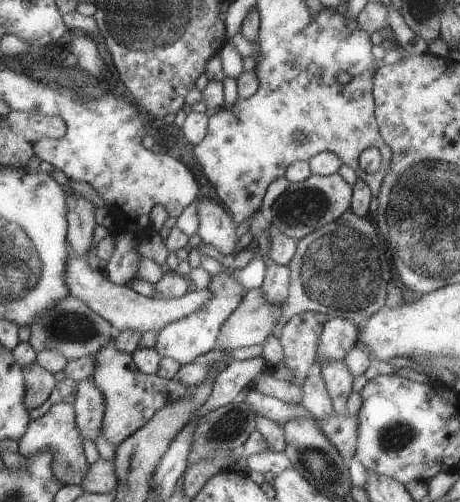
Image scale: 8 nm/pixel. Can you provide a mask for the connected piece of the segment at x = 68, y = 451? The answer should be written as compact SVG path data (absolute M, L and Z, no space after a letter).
M51 404L48 411L36 418L26 427L22 437L18 437L18 455L22 457L36 457L36 453L42 453L46 448L52 456L51 472L54 479L65 485L78 485L88 471L89 464L82 453L82 438L79 437L74 423L75 409L73 404Z

